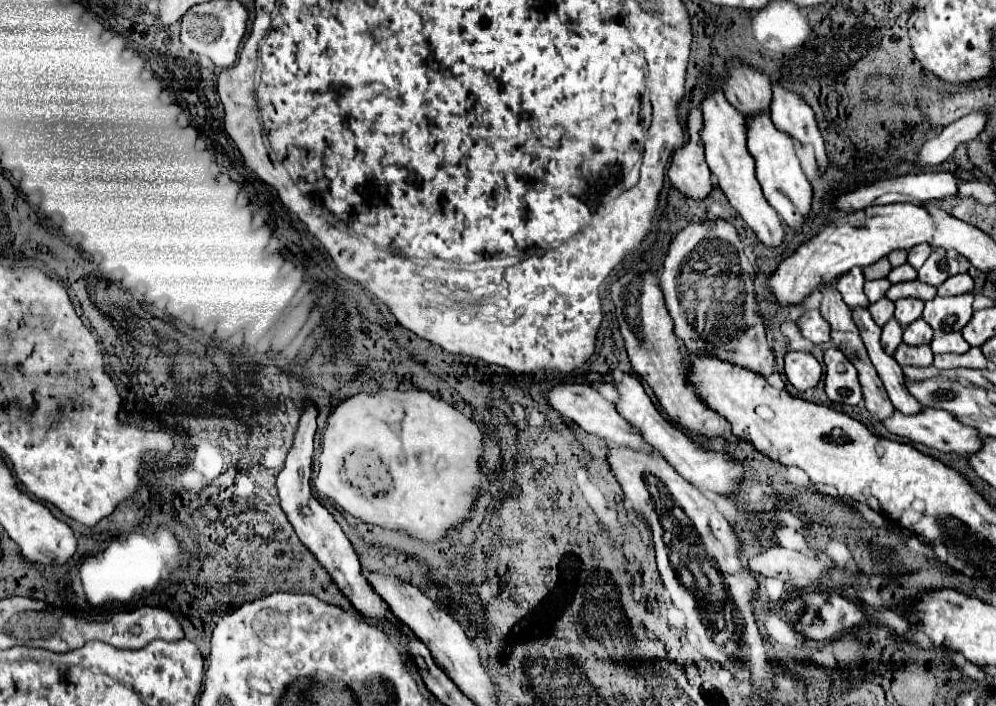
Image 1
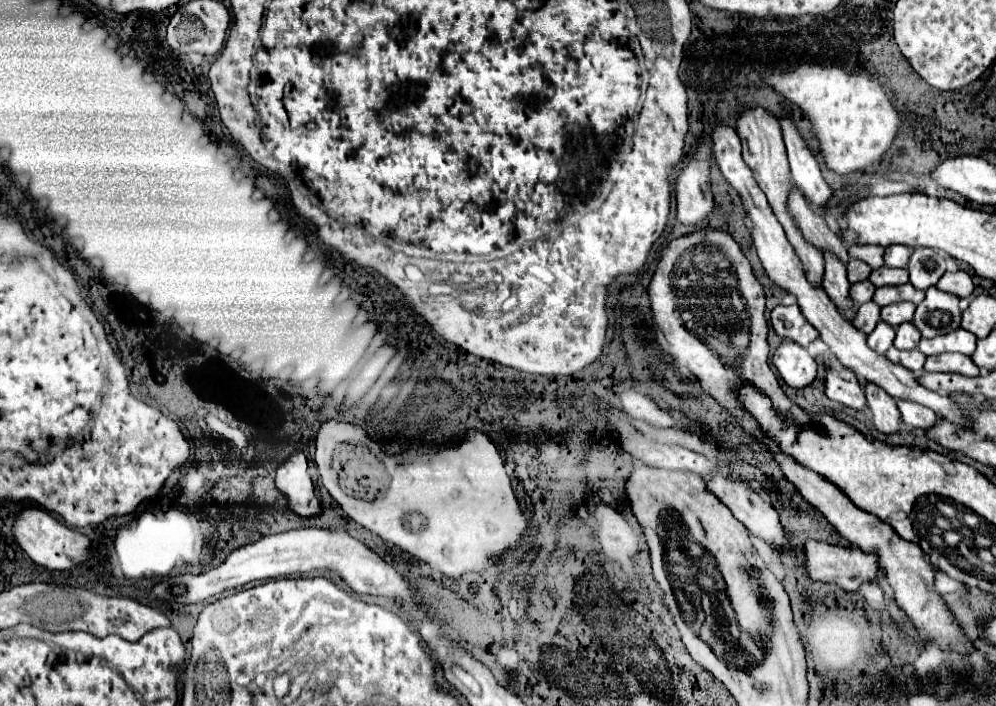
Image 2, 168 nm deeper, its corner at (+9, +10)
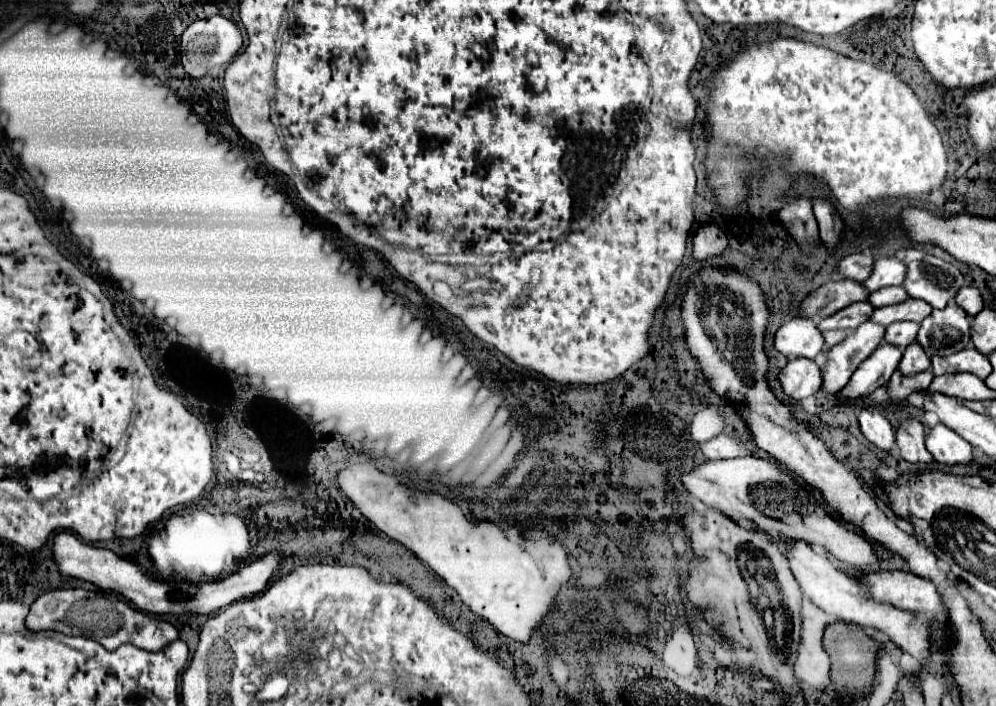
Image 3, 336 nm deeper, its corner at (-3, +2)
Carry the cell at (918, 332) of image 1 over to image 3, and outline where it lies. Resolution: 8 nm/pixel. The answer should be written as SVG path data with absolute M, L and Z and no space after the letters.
M911 343L905 353L903 353L903 359L899 363L899 371L903 375L915 375L915 373L921 373L921 371L927 371L929 369L929 357L923 353L923 349L919 347L919 343Z

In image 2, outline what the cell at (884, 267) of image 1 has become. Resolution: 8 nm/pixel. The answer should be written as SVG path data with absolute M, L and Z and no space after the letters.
M851 257L851 259L849 259L849 263L847 263L847 277L849 277L849 281L851 281L851 283L861 281L861 279L867 279L871 271L873 271L873 269L871 269L867 263L863 263L861 259Z

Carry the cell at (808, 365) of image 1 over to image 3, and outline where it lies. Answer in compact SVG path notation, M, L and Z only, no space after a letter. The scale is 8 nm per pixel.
M793 359L781 369L779 381L789 397L803 399L821 389L821 369L811 359Z

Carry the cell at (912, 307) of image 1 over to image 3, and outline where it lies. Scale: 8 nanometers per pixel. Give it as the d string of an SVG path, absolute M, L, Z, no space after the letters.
M901 321L901 323L891 323L885 329L885 343L895 345L899 349L905 349L907 345L911 345L917 337L919 331L919 323L911 323L911 321Z

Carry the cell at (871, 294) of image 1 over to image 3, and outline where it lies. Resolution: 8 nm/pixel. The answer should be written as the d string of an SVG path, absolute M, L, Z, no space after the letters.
M859 301L859 303L853 303L841 311L837 311L835 315L827 317L827 319L821 319L817 323L819 331L829 331L829 329L855 329L859 327L861 323L865 323L873 313L873 307L867 303L867 301Z

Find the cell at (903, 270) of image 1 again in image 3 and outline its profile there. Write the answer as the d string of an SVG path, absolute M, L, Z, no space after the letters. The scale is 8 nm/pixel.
M883 287L883 289L875 291L875 293L871 293L871 295L867 297L867 301L869 301L875 309L879 309L879 307L903 303L907 297L909 297L909 295L905 293L903 287Z

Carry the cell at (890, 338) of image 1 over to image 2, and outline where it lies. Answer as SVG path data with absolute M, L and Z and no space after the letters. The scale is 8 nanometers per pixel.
M879 321L875 331L869 333L867 337L867 343L873 351L877 351L879 355L885 355L885 351L893 345L893 339L895 339L895 329L889 325L889 323L883 323Z

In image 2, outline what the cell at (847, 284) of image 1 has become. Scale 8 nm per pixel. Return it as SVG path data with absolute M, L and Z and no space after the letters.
M795 187L797 191L791 191L791 199L787 199L787 211L791 211L795 225L799 227L799 231L803 233L803 237L817 247L823 255L829 253L847 265L849 257L847 257L847 249L843 245L843 241L829 229L825 217L817 215L811 211L807 199L803 199L803 193L799 191L799 187Z

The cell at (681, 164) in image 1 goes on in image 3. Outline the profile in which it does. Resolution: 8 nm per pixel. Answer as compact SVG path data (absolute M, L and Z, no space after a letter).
M707 225L695 231L693 237L693 255L699 261L709 261L713 257L719 257L727 249L727 237L721 227Z

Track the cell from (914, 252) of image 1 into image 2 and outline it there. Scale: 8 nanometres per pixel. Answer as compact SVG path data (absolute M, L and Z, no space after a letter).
M891 245L885 249L885 265L887 267L907 267L907 259L911 257L911 249L903 245Z

